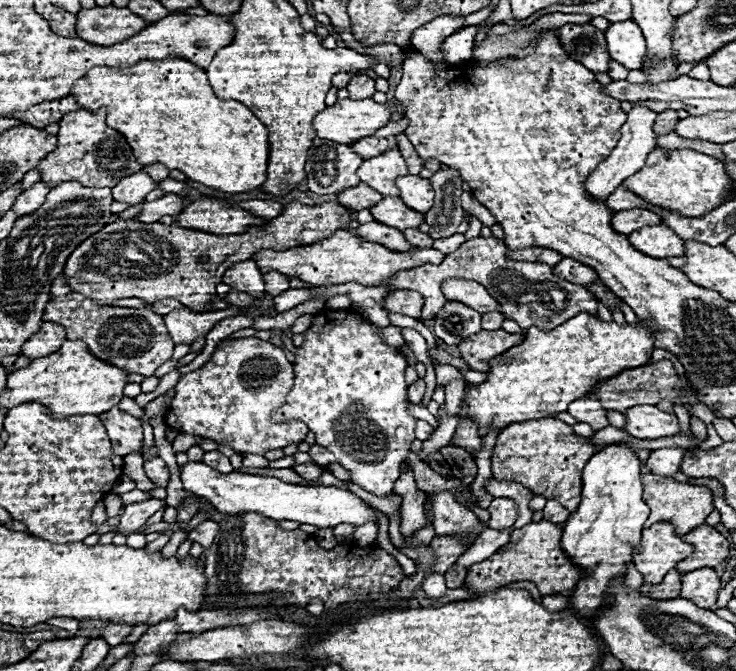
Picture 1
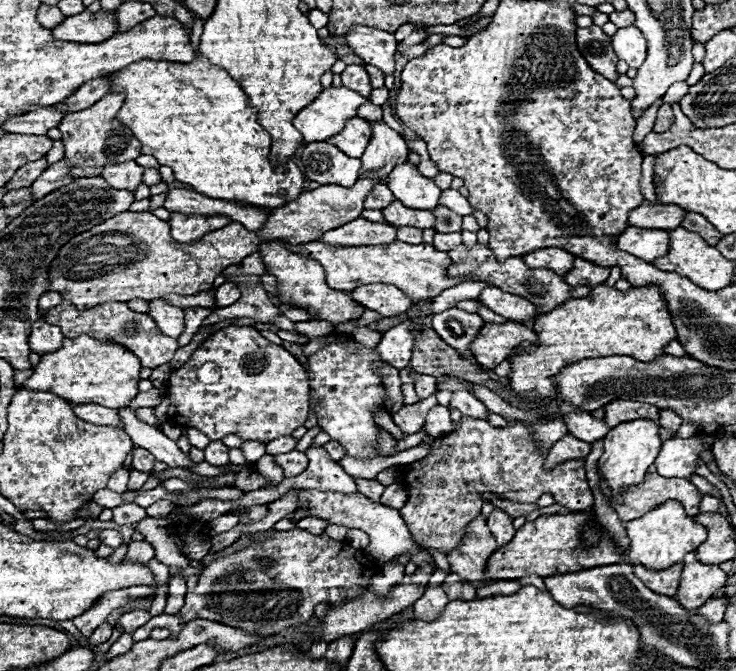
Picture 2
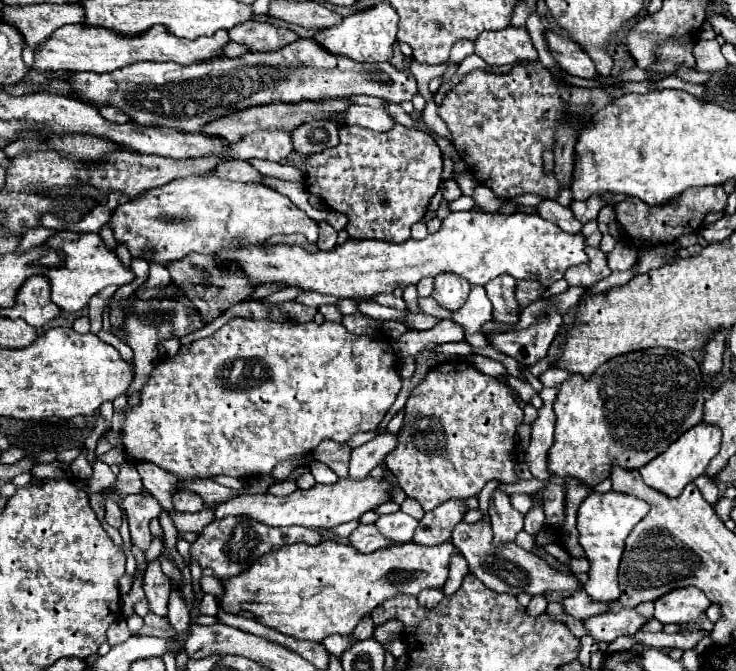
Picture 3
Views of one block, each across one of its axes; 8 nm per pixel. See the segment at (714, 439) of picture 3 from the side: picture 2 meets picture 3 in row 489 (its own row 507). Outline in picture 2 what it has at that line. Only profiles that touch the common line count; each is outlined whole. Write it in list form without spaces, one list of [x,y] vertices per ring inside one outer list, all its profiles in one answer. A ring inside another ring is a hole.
[[[666,500],[658,504],[658,508],[652,508],[650,512],[646,512],[644,516],[630,520],[626,524],[626,532],[630,538],[628,556],[638,564],[646,564],[646,568],[654,568],[654,570],[670,568],[670,564],[682,562],[682,558],[688,552],[694,552],[698,544],[702,544],[708,536],[706,528],[698,524],[694,516],[688,516],[682,504],[676,500]]]

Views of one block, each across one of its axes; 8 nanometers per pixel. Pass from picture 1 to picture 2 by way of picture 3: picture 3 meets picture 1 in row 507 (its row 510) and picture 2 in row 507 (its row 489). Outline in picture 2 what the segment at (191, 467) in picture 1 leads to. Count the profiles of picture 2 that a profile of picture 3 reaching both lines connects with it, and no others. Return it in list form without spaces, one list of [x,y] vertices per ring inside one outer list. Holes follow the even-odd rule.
[[[300,490],[300,498],[298,500],[300,500],[298,506],[306,504],[310,508],[310,516],[318,516],[322,520],[328,520],[330,524],[344,524],[348,528],[364,530],[370,536],[370,544],[368,544],[368,552],[366,552],[368,560],[384,564],[384,562],[388,562],[388,560],[392,560],[396,556],[408,554],[410,562],[414,562],[416,566],[434,564],[434,558],[428,552],[428,548],[420,546],[412,538],[406,522],[402,520],[402,516],[400,516],[400,512],[396,508],[372,502],[372,500],[368,500],[362,494],[344,496],[344,494],[338,494],[338,492],[320,492],[320,490]]]

